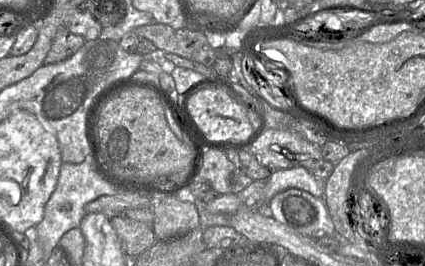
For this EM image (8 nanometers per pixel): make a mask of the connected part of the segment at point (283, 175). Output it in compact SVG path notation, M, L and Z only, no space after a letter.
M302 166L272 170L265 188L265 211L266 204L277 193L289 188L300 189L321 198L325 191L325 181L324 179L318 179Z

